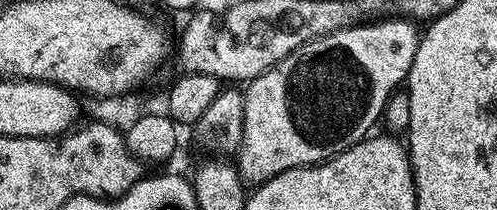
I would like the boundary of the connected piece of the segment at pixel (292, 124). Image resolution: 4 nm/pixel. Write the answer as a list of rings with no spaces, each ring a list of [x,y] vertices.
[[[408,19],[362,23],[301,45],[266,73],[248,82],[243,89],[245,106],[241,148],[235,157],[242,182],[270,181],[283,171],[304,165],[320,165],[370,136],[374,132],[373,124],[382,120],[386,106],[394,96],[393,88],[408,78],[418,40],[418,26]]]

